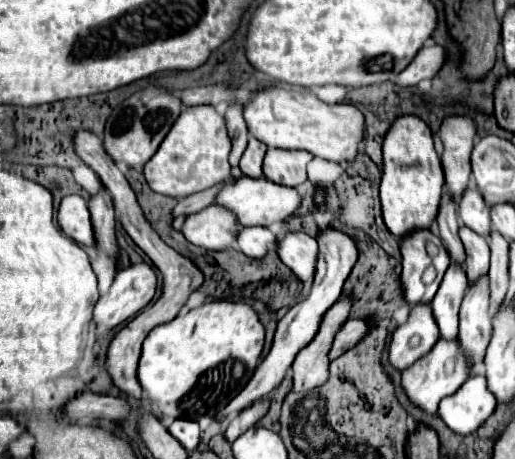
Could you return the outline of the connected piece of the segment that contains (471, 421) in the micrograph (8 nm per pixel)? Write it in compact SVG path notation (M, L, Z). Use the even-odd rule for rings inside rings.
M469 377L459 391L439 403L437 415L457 435L471 435L495 413L495 397L487 393L485 377Z

